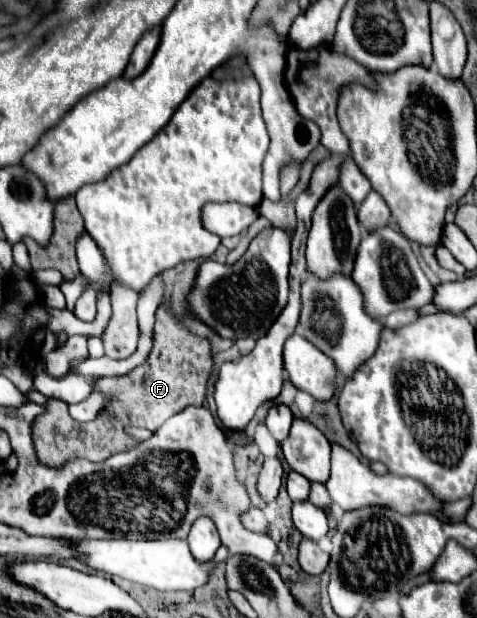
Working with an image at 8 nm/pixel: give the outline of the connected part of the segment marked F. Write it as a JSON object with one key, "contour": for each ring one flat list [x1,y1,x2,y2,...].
{"contour":[[161,306,155,314,155,336,153,336,153,350,147,358,147,362,139,368,135,368,131,374,121,376,121,378,99,378,97,390,99,392,111,392,111,396,115,396,115,400,111,400,111,408,107,408,107,412,101,412,95,420,87,422,87,424,79,424,75,422,69,412,67,412,67,404,63,404,61,400,47,400,45,406,45,414,39,416,39,420,35,420,35,428,33,428,33,440,35,440,35,450,39,460,43,460,43,464,47,466,63,466,65,462,73,460,73,458,85,458,91,462,103,462,109,456,117,454,117,452,125,452,127,448,133,448,137,442,133,438,129,438,125,434,125,426,133,424,139,428,147,428,151,432,157,432,161,428,161,424,165,420,169,420,171,416,179,414,183,408,187,406,199,406,205,400,205,384,211,372,211,348,209,342,193,336,191,332,187,332,185,328,181,328,175,318,169,316,167,308]]}

